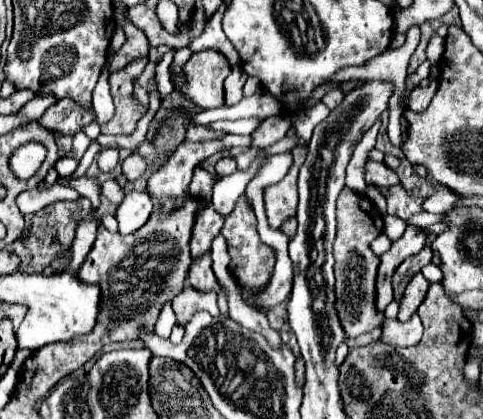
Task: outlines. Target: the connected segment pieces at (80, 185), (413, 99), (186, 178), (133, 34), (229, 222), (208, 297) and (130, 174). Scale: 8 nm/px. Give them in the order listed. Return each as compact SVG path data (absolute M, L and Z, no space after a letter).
M82 176L82 178L74 180L70 186L72 186L74 190L78 190L80 196L86 196L86 198L92 202L92 208L98 210L100 206L100 186L98 186L96 180L90 180L90 178Z
M432 80L430 86L426 86L426 88L416 86L416 88L412 90L412 94L410 94L410 102L408 102L410 110L416 110L416 112L426 110L426 108L430 106L430 102L432 102L436 90L438 90L438 82L436 82L436 80Z
M224 134L216 140L204 140L204 142L190 142L190 140L184 140L178 144L178 148L172 152L172 156L150 176L148 180L148 192L152 196L152 202L154 202L154 212L172 212L176 206L182 206L182 202L188 196L188 184L192 180L192 172L194 168L198 166L200 160L220 152L220 150L228 150L228 148L234 148L234 146L242 146L242 148L250 148L252 146L252 136L240 136L240 134Z
M126 8L116 10L116 22L118 22L118 26L124 30L126 42L124 42L124 46L116 52L116 56L114 56L112 64L110 64L110 70L112 70L112 72L124 68L124 66L126 66L130 60L134 60L134 58L144 58L144 56L148 56L148 40L146 40L146 36L144 36L142 30L138 30L132 22L126 20Z
M246 196L240 198L240 202L236 204L236 210L224 220L224 228L222 228L222 236L228 242L228 254L230 254L230 272L236 278L236 282L240 282L244 288L258 292L264 290L264 286L268 284L274 264L276 264L276 254L270 246L260 242L258 230L256 230L256 216L252 212L252 206L248 204Z
M184 286L184 290L176 298L172 298L172 308L178 326L186 326L190 318L200 310L206 310L212 316L220 314L216 304L216 294L200 294L198 290L192 290L192 286Z
M138 152L130 154L124 162L122 162L122 174L124 174L124 178L128 180L128 182L132 182L132 180L138 180L142 174L140 174L140 166L142 166L142 174L146 172L146 158L144 156L140 156Z

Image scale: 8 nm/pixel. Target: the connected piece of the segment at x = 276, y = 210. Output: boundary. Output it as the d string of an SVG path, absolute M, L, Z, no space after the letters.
M298 146L292 150L292 166L288 174L278 182L266 188L264 192L264 202L266 202L266 214L268 214L268 224L272 228L280 228L284 220L296 216L296 204L298 204L298 170L306 160L306 146Z

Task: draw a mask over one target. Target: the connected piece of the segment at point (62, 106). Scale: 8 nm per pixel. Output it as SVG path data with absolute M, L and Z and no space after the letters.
M62 98L44 112L40 122L44 122L44 126L56 134L76 134L94 118L96 114L92 108L84 108L70 98Z

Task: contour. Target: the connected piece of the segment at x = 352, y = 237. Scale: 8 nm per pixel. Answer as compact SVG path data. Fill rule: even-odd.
M346 188L338 198L338 228L336 228L336 240L333 243L333 255L336 258L334 274L336 274L336 310L340 314L340 322L344 322L346 338L358 338L364 332L370 332L372 328L380 326L384 322L384 316L376 312L374 308L374 284L376 284L376 268L380 264L380 258L370 250L370 242L382 234L382 216L380 212L362 198L364 206L360 208L360 196Z

